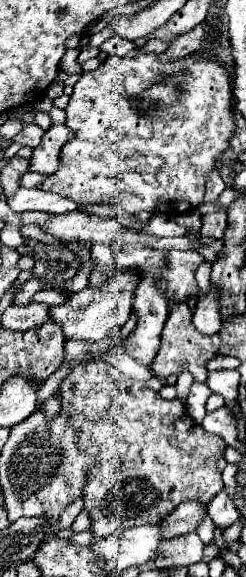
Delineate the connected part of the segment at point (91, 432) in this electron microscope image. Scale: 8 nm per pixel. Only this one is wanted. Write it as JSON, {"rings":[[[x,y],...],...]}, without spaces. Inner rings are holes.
{"rings":[[[89,361],[87,365],[77,365],[63,379],[61,391],[61,413],[67,413],[75,427],[79,429],[77,443],[83,453],[93,457],[91,479],[85,487],[85,511],[91,515],[93,525],[91,531],[99,537],[117,533],[121,529],[129,529],[145,523],[159,523],[167,515],[175,511],[179,503],[199,499],[209,503],[221,489],[223,479],[221,473],[227,467],[223,457],[227,445],[221,437],[213,433],[205,433],[205,429],[193,421],[187,411],[187,395],[193,385],[193,377],[189,373],[181,373],[177,379],[177,397],[167,401],[155,391],[139,385],[139,381],[123,375],[111,363]]]}

